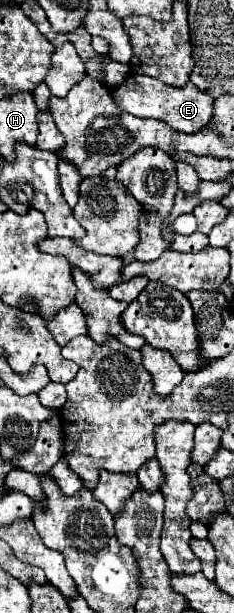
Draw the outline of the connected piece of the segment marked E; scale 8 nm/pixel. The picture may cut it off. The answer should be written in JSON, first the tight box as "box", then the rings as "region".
{"box":[112,73,214,133],"region":[[[134,73],[126,79],[126,83],[116,87],[112,95],[116,97],[116,105],[122,111],[132,113],[136,117],[150,117],[150,119],[166,121],[170,127],[182,133],[196,133],[202,127],[206,127],[212,117],[212,107],[214,107],[214,97],[200,91],[194,83],[188,83],[184,87],[170,87],[148,75],[134,75]]]}

